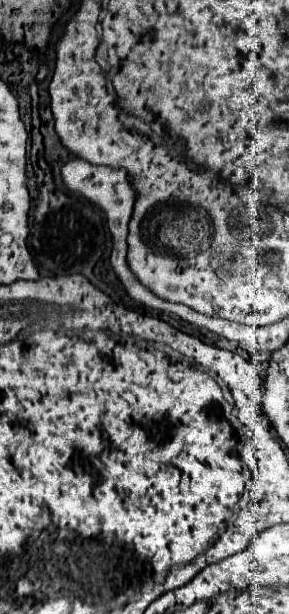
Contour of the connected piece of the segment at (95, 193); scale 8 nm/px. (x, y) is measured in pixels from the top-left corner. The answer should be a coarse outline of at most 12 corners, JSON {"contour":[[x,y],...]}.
{"contour":[[71,159],[61,179],[97,205],[111,257],[129,269],[127,223],[135,191],[123,169]]}

